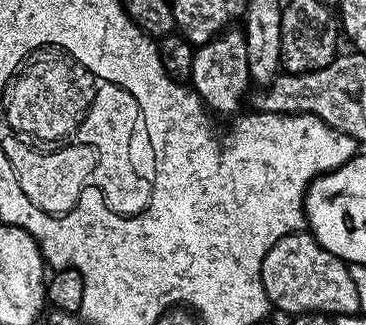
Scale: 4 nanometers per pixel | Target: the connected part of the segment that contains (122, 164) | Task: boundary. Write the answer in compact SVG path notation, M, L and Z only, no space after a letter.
M107 80L105 86L91 94L91 110L81 126L81 148L87 148L93 156L93 192L101 195L105 207L115 214L132 218L153 204L157 160L149 144L141 103L113 80Z

